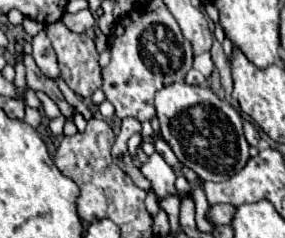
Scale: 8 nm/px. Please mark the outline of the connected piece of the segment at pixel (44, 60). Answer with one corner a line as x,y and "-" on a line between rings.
40,31
34,39
32,39
32,57
36,61
36,65
40,67
40,71
56,81
58,77
58,63
56,63
56,57
54,57
54,51
52,51
52,45
50,45
50,39
46,37
46,31

